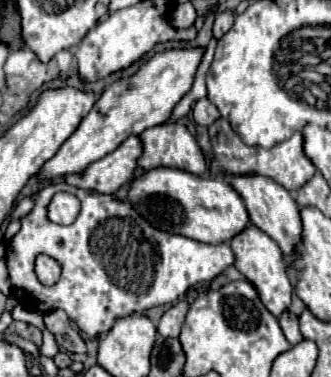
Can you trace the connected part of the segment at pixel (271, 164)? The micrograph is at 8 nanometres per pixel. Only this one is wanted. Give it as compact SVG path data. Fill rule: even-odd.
M219 118L209 126L209 136L211 136L211 146L213 146L213 158L211 158L211 176L269 176L289 192L299 190L313 178L315 166L311 160L303 154L303 136L301 132L293 134L289 140L275 144L273 148L249 148L241 142L241 138L233 132L229 122L225 118Z

